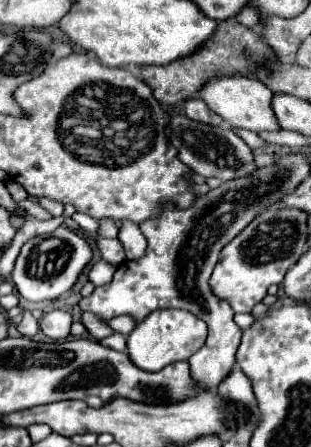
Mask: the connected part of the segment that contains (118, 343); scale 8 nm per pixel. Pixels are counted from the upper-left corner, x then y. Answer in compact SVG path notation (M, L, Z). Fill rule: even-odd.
M114 333L114 335L106 337L106 339L102 339L100 343L104 343L106 347L112 347L112 349L118 349L118 351L126 351L126 339L120 333Z

